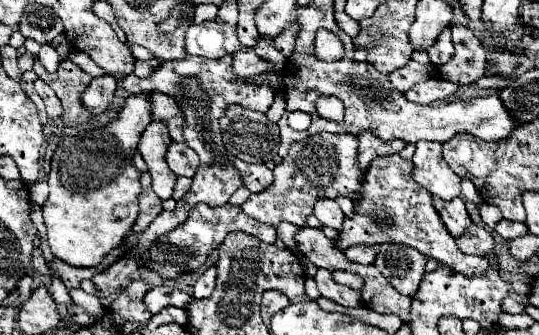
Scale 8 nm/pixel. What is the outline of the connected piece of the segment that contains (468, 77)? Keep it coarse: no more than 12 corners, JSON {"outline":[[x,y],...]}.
{"outline":[[454,24],[456,54],[442,78],[470,84],[486,74],[486,48],[474,30]]}

